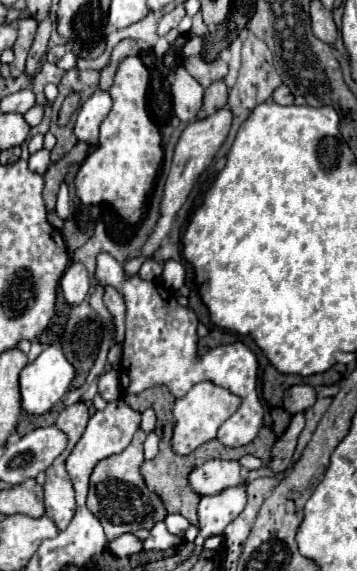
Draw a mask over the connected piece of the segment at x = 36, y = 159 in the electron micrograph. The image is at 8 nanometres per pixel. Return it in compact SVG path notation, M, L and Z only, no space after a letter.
M40 149L40 151L32 153L28 165L30 165L30 171L44 175L46 169L48 169L48 165L50 165L50 151L48 149Z

